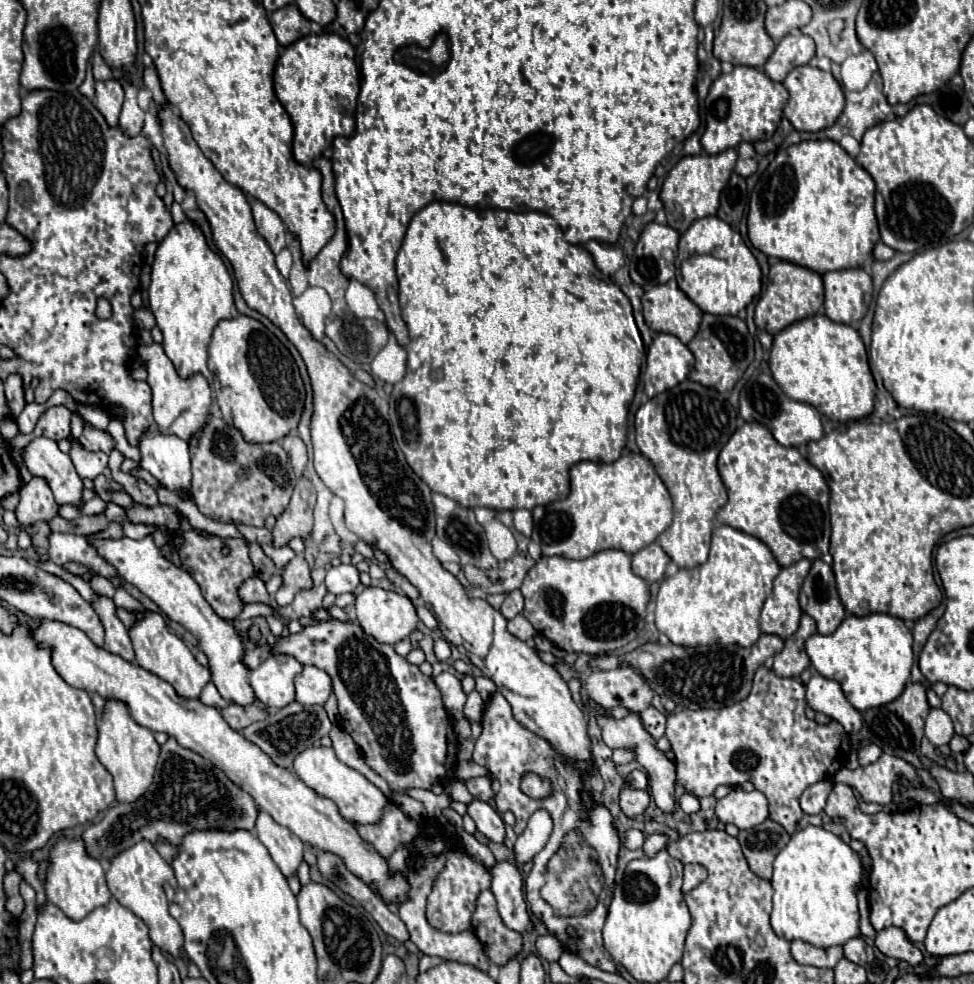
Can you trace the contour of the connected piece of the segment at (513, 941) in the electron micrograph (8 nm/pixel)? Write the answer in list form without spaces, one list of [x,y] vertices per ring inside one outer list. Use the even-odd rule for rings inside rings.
[[[484,890],[476,898],[476,908],[472,914],[472,930],[478,940],[488,948],[488,956],[494,964],[502,966],[510,956],[516,956],[522,950],[522,934],[506,928],[498,916],[494,896],[490,890]]]

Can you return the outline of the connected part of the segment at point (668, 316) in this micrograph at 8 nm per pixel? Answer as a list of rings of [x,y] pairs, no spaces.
[[[676,282],[658,284],[642,296],[642,310],[648,328],[666,332],[688,344],[700,326],[702,310],[676,286]]]

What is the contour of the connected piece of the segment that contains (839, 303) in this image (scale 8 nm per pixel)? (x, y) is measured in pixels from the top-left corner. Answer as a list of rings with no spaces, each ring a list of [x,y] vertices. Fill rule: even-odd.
[[[836,270],[822,276],[826,300],[824,310],[832,322],[856,326],[872,300],[872,278],[866,270]]]

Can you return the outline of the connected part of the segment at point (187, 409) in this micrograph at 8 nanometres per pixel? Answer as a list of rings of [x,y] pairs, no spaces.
[[[150,344],[150,346],[138,346],[138,356],[146,364],[148,370],[148,386],[152,388],[152,408],[154,408],[154,422],[156,426],[166,426],[168,434],[176,434],[182,440],[190,440],[190,436],[196,436],[194,444],[198,442],[198,436],[202,428],[206,426],[210,404],[212,404],[212,388],[208,380],[202,374],[192,374],[190,378],[180,378],[170,358],[164,354],[162,344]]]

